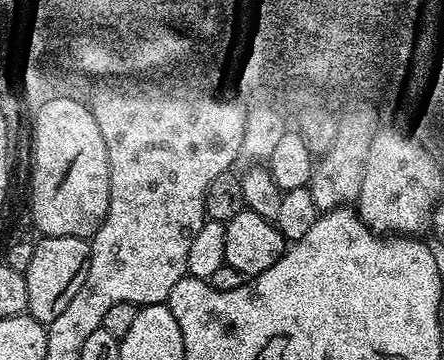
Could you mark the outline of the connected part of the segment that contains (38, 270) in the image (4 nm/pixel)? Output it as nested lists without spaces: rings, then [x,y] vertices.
[[[43,236],[40,241],[35,244],[33,258],[29,258],[25,273],[29,282],[27,312],[37,322],[49,326],[65,311],[65,306],[69,306],[77,290],[81,290],[89,270],[91,246],[82,236]]]

